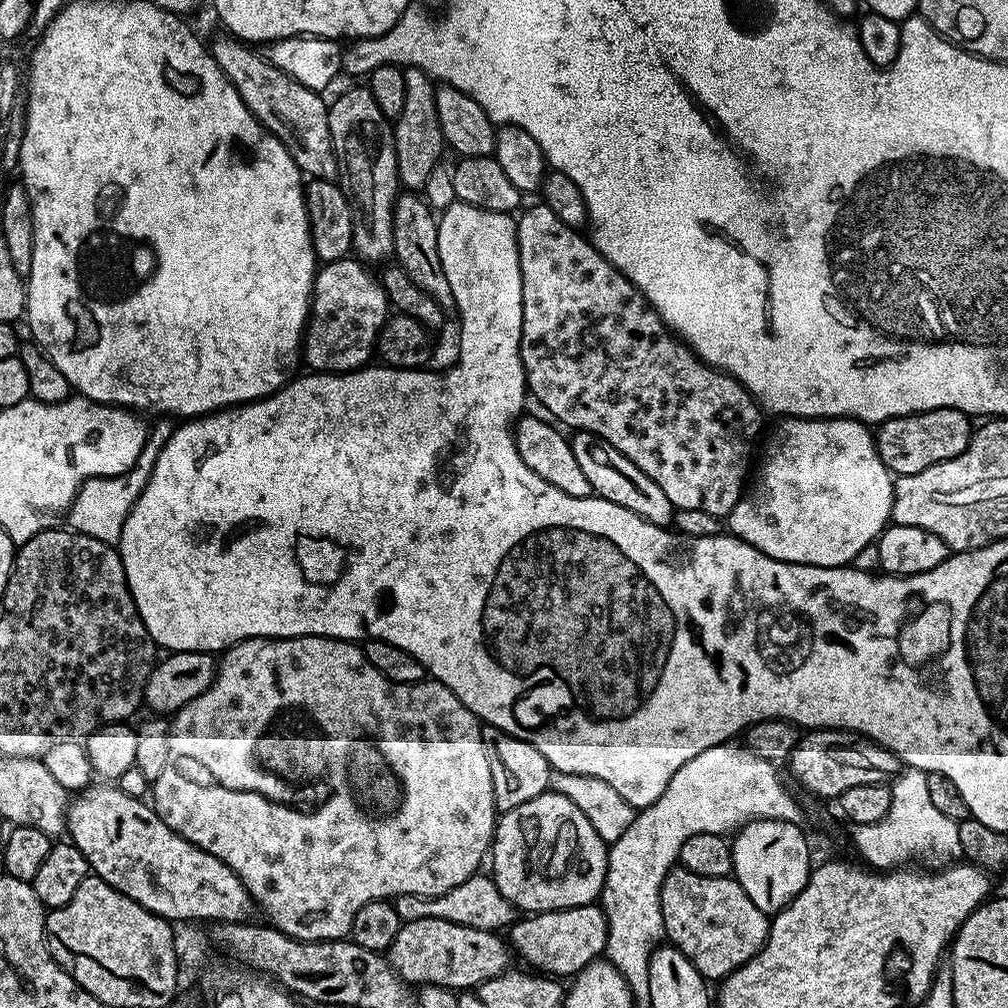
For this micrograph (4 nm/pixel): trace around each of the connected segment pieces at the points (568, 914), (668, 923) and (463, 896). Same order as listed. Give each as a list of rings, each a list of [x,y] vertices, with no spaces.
[[[599,903],[556,908],[552,912],[537,912],[517,919],[510,928],[510,944],[515,955],[517,952],[526,963],[533,964],[528,965],[533,969],[553,978],[572,978],[590,962],[605,955],[607,928],[607,916]]]
[[[674,867],[661,887],[661,912],[671,947],[686,954],[708,982],[719,982],[750,962],[768,941],[769,913],[758,910],[732,876],[702,878]]]
[[[488,874],[472,876],[466,882],[462,882],[462,886],[454,886],[441,896],[406,894],[395,897],[394,903],[401,921],[404,922],[418,918],[442,918],[446,922],[458,922],[462,926],[487,932],[507,929],[518,916],[517,909],[513,908],[509,900],[502,898],[502,890],[498,890],[496,881]]]

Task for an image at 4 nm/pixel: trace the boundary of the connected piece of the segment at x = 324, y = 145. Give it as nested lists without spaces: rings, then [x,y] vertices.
[[[231,34],[223,35],[216,36],[213,40],[210,40],[212,57],[214,62],[218,62],[222,74],[226,74],[226,78],[234,86],[234,90],[238,90],[242,102],[246,102],[246,106],[254,114],[254,118],[258,118],[258,122],[266,131],[272,132],[288,147],[290,158],[294,158],[294,162],[299,166],[301,173],[305,177],[313,180],[336,180],[338,176],[336,171],[336,155],[332,149],[330,126],[328,125],[328,104],[326,100],[323,100],[325,97],[319,92],[294,82],[294,78],[282,74],[282,70],[278,70],[278,66],[274,66],[261,53],[259,56],[252,49],[255,47],[241,42]]]

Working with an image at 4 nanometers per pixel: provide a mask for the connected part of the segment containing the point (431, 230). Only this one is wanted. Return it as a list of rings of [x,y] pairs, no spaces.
[[[401,191],[392,207],[392,252],[395,263],[406,272],[411,282],[416,283],[430,298],[436,299],[444,310],[448,310],[453,307],[454,301],[450,282],[446,282],[446,274],[442,274],[442,261],[438,258],[437,219],[437,213],[419,191]]]

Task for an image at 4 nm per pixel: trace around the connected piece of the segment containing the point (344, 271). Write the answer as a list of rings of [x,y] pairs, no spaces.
[[[356,258],[329,260],[319,265],[312,287],[312,307],[308,309],[308,327],[302,341],[302,360],[305,365],[309,364],[312,372],[355,372],[374,356],[379,334],[390,319],[390,305],[381,281],[375,275],[372,277],[368,268],[371,267]]]

